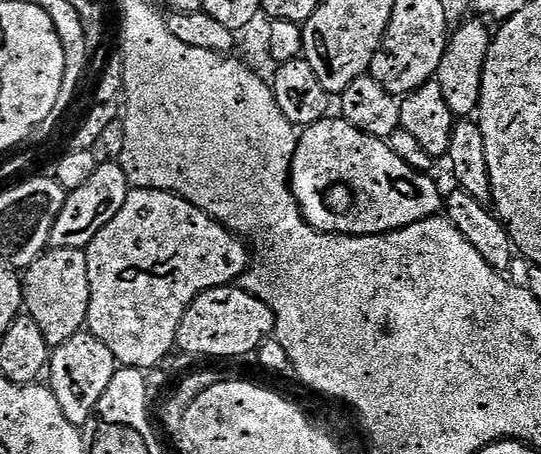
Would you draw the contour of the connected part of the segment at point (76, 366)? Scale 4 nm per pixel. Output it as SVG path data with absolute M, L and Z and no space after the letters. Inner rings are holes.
M90 331L73 335L73 339L54 346L49 362L49 388L57 403L61 403L61 411L65 411L69 423L83 427L96 416L101 395L105 395L105 387L113 383L116 368L113 351L109 351L109 347Z

